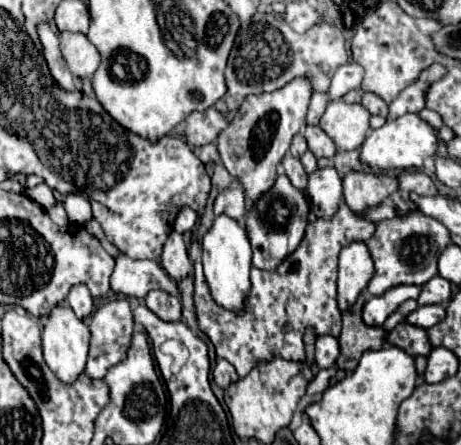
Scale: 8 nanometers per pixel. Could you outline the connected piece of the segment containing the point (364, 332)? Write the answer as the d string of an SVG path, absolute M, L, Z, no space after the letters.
M359 297L359 301L343 313L343 329L339 337L341 355L337 359L337 367L353 373L357 369L357 363L365 351L371 349L383 349L387 343L387 331L383 327L369 327L361 319L365 299Z

